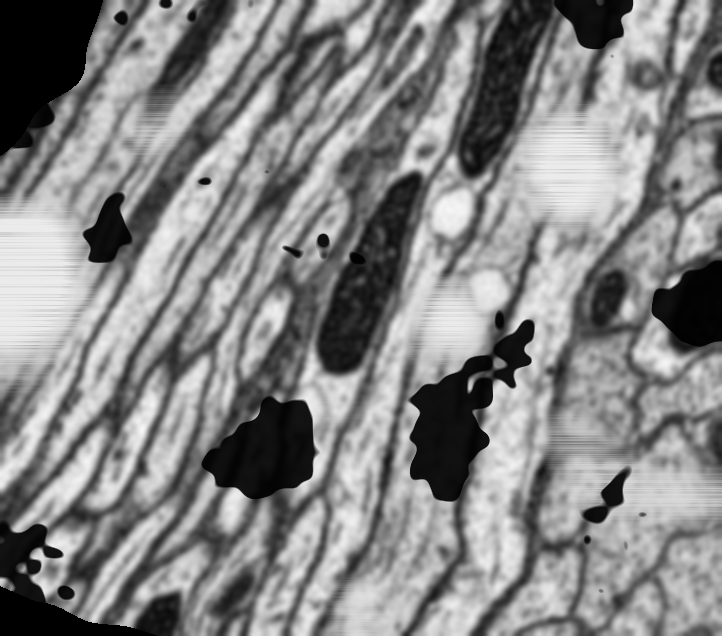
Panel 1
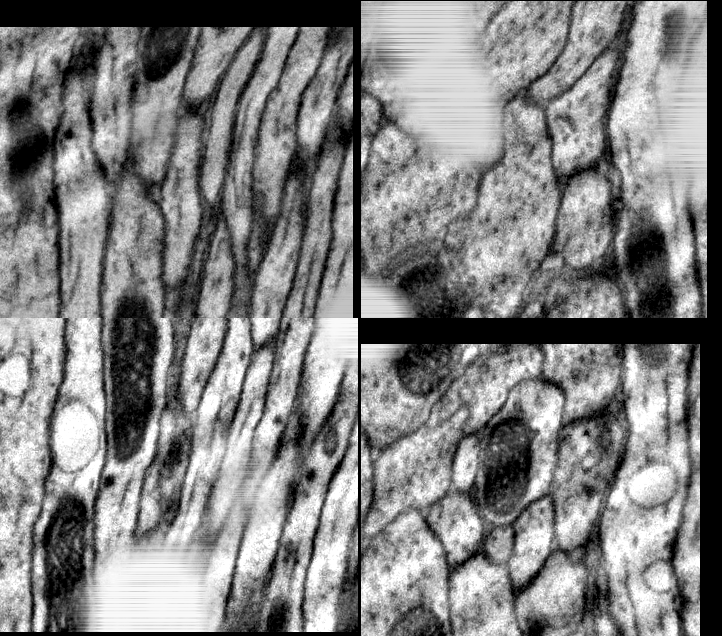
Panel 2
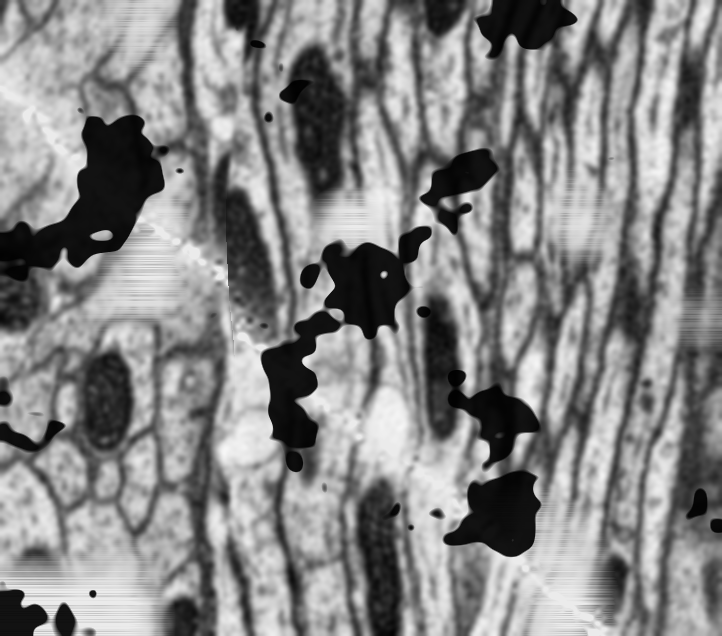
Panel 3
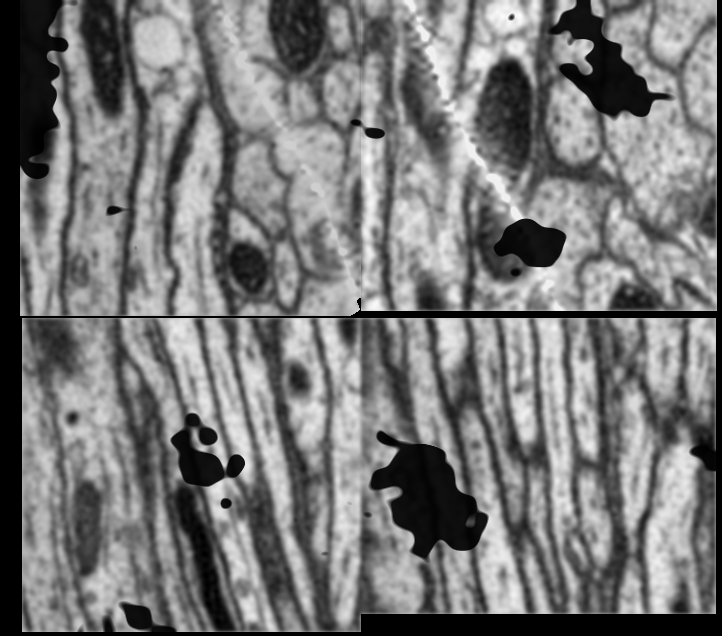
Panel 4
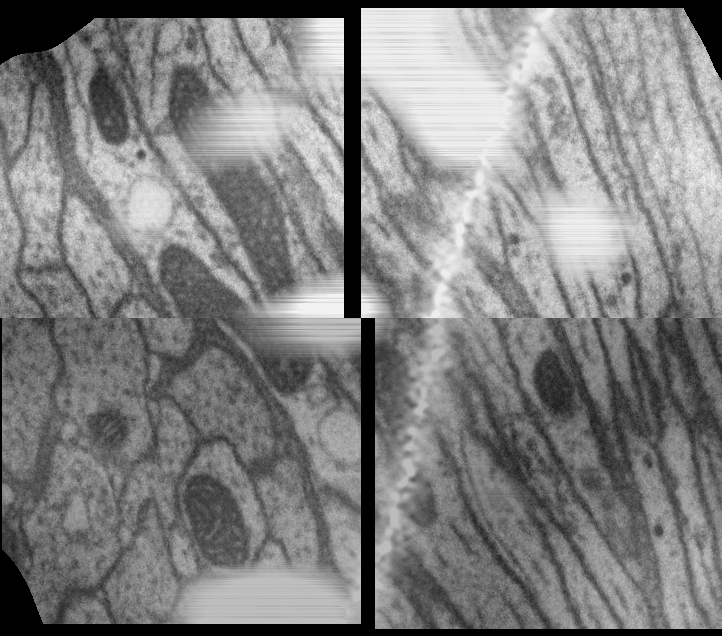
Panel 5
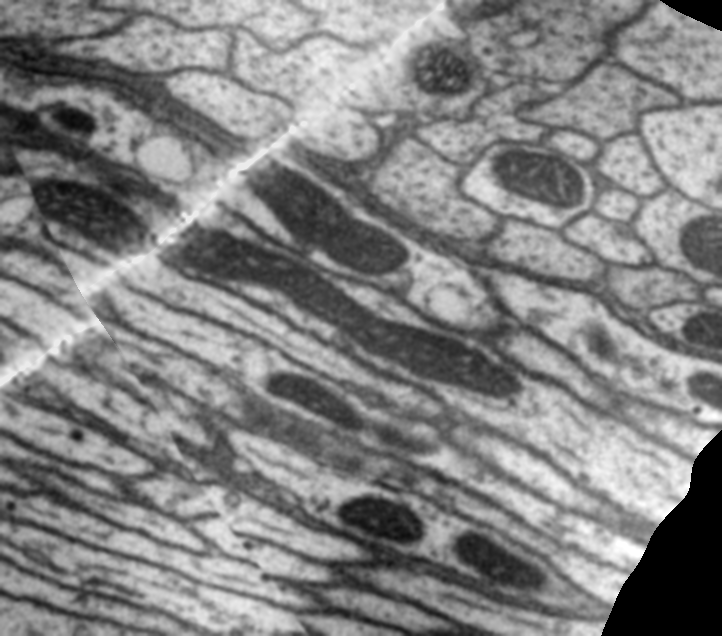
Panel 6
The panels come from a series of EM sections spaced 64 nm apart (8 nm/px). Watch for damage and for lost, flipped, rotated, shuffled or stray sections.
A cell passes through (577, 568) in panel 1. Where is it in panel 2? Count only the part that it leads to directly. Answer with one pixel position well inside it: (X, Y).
(577, 118)

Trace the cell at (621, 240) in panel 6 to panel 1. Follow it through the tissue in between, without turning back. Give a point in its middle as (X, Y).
(699, 230)

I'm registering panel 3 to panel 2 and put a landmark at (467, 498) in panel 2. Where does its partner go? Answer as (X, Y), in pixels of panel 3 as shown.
(73, 432)

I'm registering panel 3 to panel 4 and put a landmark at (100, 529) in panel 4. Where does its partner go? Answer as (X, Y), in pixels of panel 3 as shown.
(699, 598)

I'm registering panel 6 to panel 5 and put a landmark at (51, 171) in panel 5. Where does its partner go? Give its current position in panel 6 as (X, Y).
(125, 59)

